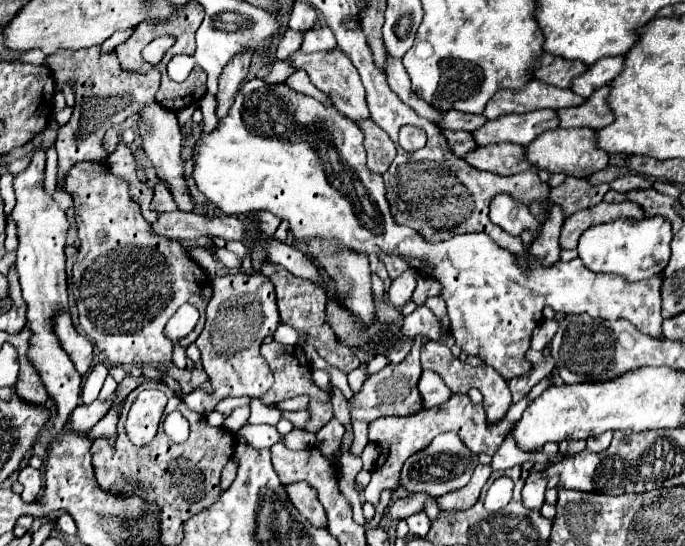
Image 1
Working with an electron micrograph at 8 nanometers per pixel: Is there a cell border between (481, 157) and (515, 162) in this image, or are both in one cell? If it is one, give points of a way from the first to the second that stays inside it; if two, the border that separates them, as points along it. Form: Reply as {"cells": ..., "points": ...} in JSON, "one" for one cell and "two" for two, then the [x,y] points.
{"cells":"one","points":[[499,159]]}

